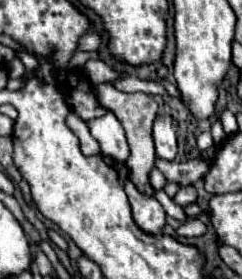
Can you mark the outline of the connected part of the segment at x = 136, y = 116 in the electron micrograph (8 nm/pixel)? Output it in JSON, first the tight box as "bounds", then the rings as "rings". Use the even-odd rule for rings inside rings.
{"bounds":[95,82,159,194],"rings":[[[105,82],[105,84],[97,84],[95,86],[95,92],[97,92],[97,98],[99,102],[111,110],[119,122],[123,124],[125,128],[125,134],[127,134],[127,142],[129,142],[129,148],[131,148],[131,156],[127,158],[127,168],[129,168],[129,178],[131,182],[145,194],[155,194],[151,184],[149,184],[149,170],[153,168],[153,162],[155,162],[155,144],[153,144],[153,136],[151,136],[151,128],[153,128],[153,120],[157,116],[157,110],[159,110],[159,104],[145,92],[121,92],[117,90],[111,82]]]}

